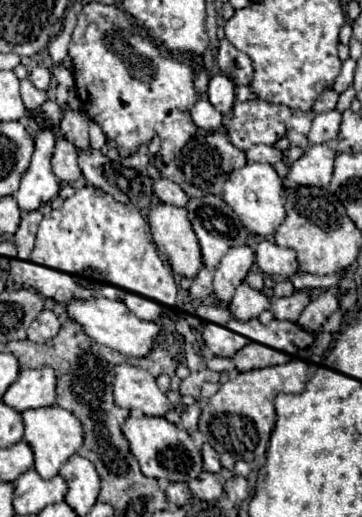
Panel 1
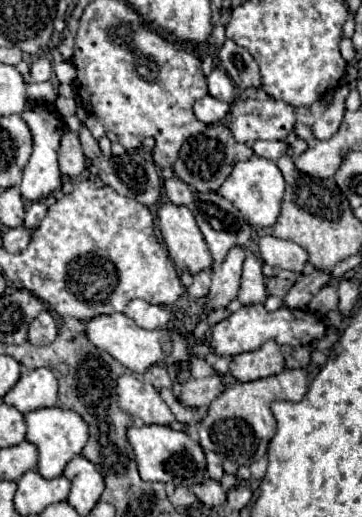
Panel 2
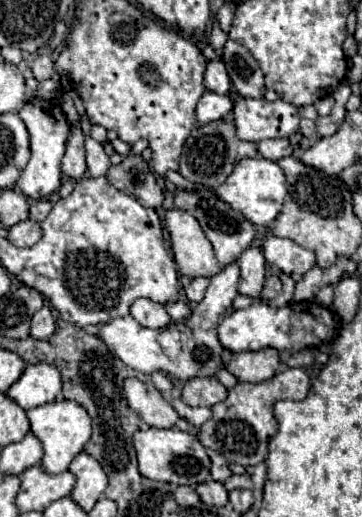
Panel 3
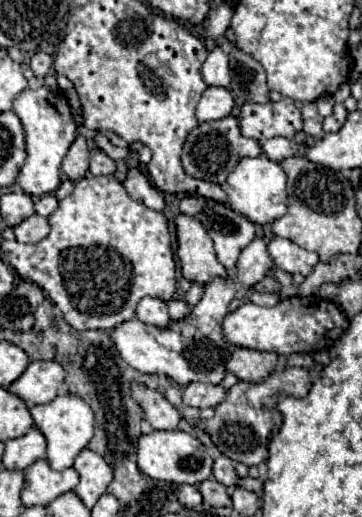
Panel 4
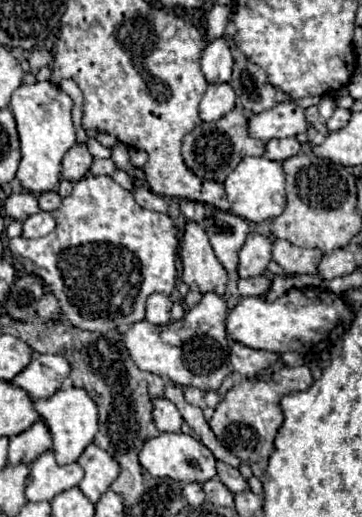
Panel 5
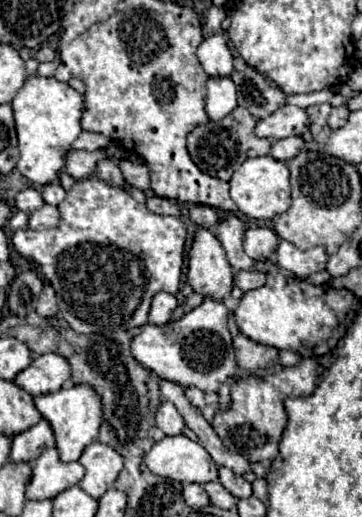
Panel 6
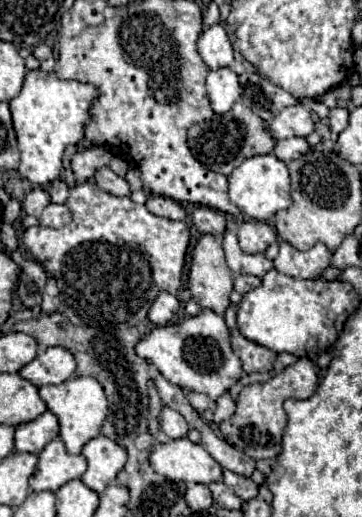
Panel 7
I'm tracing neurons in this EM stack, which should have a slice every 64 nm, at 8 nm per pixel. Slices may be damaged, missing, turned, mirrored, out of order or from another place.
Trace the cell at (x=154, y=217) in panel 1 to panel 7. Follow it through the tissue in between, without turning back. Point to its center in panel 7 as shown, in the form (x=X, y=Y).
(x=211, y=284)

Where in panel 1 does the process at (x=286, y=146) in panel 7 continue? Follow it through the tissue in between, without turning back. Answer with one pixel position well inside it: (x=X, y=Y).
(x=266, y=154)

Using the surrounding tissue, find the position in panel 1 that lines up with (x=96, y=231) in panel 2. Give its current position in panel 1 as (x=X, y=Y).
(x=94, y=239)

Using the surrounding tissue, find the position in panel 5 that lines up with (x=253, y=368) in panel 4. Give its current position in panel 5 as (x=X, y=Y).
(x=251, y=367)

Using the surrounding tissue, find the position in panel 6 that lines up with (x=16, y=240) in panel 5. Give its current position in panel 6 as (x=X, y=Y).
(x=13, y=237)

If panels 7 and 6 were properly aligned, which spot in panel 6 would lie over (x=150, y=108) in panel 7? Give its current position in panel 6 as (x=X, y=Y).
(x=153, y=108)

